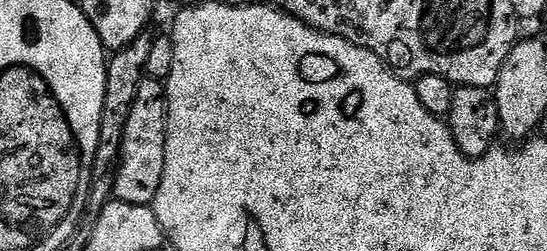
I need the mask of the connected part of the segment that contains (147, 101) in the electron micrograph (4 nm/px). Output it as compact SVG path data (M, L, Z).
M144 77L138 84L138 96L130 108L130 120L126 120L126 132L120 145L120 164L116 167L116 183L112 189L115 201L139 206L151 206L162 188L162 172L166 168L166 136L168 135L168 96L166 86L159 78Z

